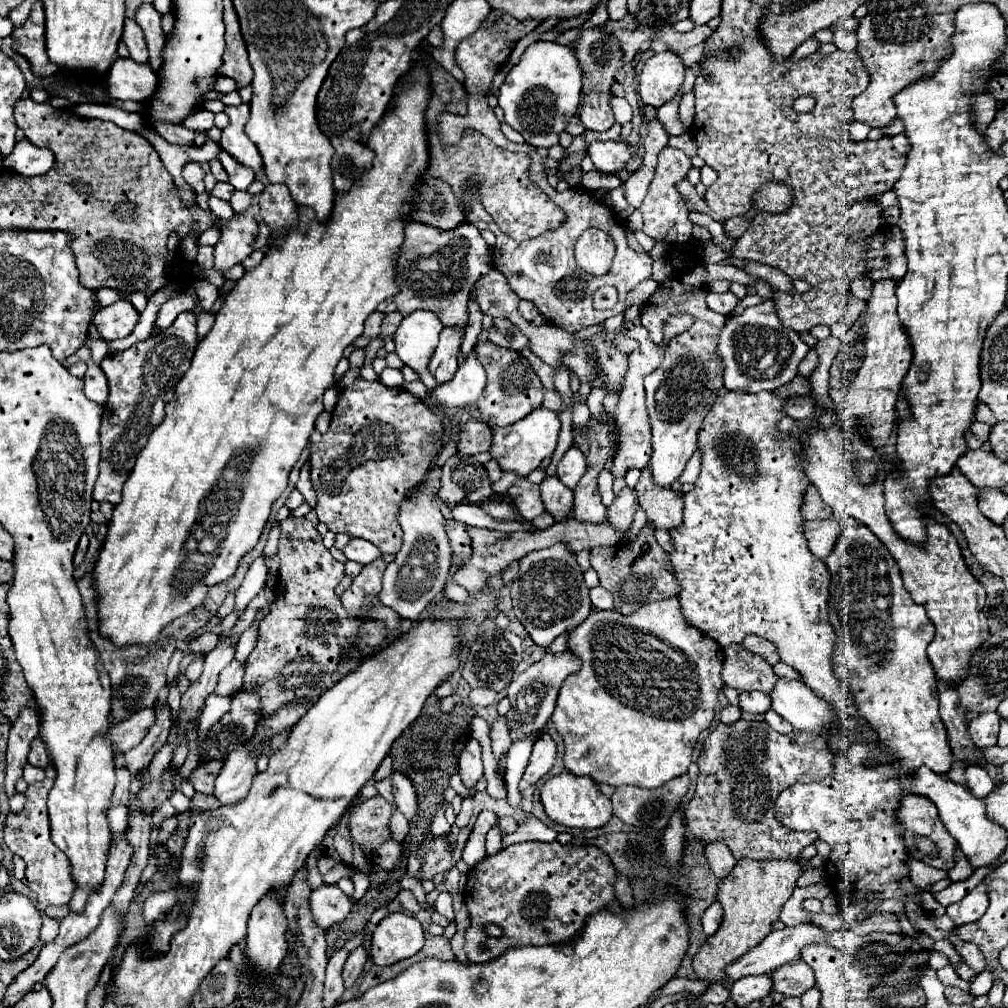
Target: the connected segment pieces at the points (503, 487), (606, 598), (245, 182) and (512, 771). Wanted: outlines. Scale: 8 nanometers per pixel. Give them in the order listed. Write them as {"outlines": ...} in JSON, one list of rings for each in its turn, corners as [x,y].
{"outlines":[[[[512,471],[512,473],[504,473],[494,485],[492,485],[492,489],[494,489],[494,493],[498,493],[498,495],[504,495],[516,481],[518,481],[520,477]]],[[[602,587],[590,589],[590,599],[596,609],[612,609],[612,595],[608,591],[604,591]]],[[[220,153],[220,163],[228,173],[228,183],[234,185],[234,189],[246,191],[250,187],[250,183],[254,181],[254,173],[250,169],[244,169],[240,165],[236,165],[236,161],[232,161],[232,157],[228,157],[228,153]]],[[[532,735],[528,739],[520,739],[516,741],[510,751],[506,753],[506,775],[504,775],[504,781],[506,781],[506,787],[508,787],[508,803],[514,805],[514,807],[520,807],[520,791],[518,791],[518,783],[522,779],[522,773],[528,765],[528,759],[530,759],[530,751],[532,751],[532,745],[536,741],[538,735]]]]}

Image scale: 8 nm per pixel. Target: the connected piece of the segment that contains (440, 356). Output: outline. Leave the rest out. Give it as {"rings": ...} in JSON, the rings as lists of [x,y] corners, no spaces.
{"rings":[[[456,325],[452,329],[450,327],[442,329],[438,347],[434,349],[434,355],[430,357],[430,363],[428,363],[428,371],[436,377],[436,381],[448,381],[448,377],[456,373],[458,369],[456,357],[464,341],[464,333],[466,329],[462,325]]]}

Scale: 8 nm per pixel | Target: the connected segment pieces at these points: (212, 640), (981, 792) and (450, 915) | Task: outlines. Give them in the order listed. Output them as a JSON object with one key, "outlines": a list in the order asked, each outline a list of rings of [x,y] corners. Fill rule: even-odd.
{"outlines":[[[[204,633],[204,635],[200,635],[198,639],[194,639],[192,643],[190,643],[190,649],[188,651],[212,651],[214,647],[216,647],[216,643],[218,643],[218,635],[214,635],[214,633]]],[[[970,765],[970,767],[966,767],[966,787],[974,793],[974,797],[984,799],[994,789],[994,781],[986,773],[986,769],[982,769],[982,767],[974,769],[974,765]]],[[[442,891],[442,893],[438,895],[434,907],[436,907],[436,911],[438,911],[440,915],[444,915],[450,923],[454,921],[453,900],[452,897],[448,895],[448,891]]]]}

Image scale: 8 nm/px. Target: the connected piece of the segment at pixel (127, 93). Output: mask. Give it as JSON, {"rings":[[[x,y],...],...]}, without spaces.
{"rings":[[[118,57],[108,73],[108,93],[120,101],[144,101],[156,89],[156,75],[148,63],[136,63],[132,57]]]}

